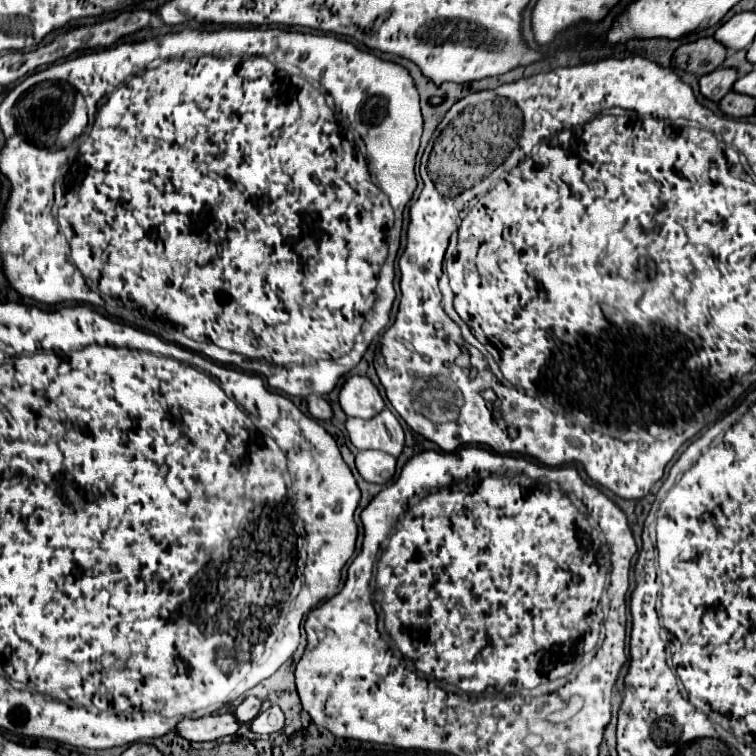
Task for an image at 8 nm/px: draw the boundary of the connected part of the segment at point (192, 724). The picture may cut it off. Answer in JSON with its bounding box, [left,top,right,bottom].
[177,712,241,742]

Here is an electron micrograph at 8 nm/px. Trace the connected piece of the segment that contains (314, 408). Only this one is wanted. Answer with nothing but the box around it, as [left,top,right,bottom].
[307,396,333,420]

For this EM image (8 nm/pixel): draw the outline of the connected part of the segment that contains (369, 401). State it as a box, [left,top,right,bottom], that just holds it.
[339,376,385,420]

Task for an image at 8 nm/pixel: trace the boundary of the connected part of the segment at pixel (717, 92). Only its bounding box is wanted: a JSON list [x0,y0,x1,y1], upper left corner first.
[699,68,737,102]

